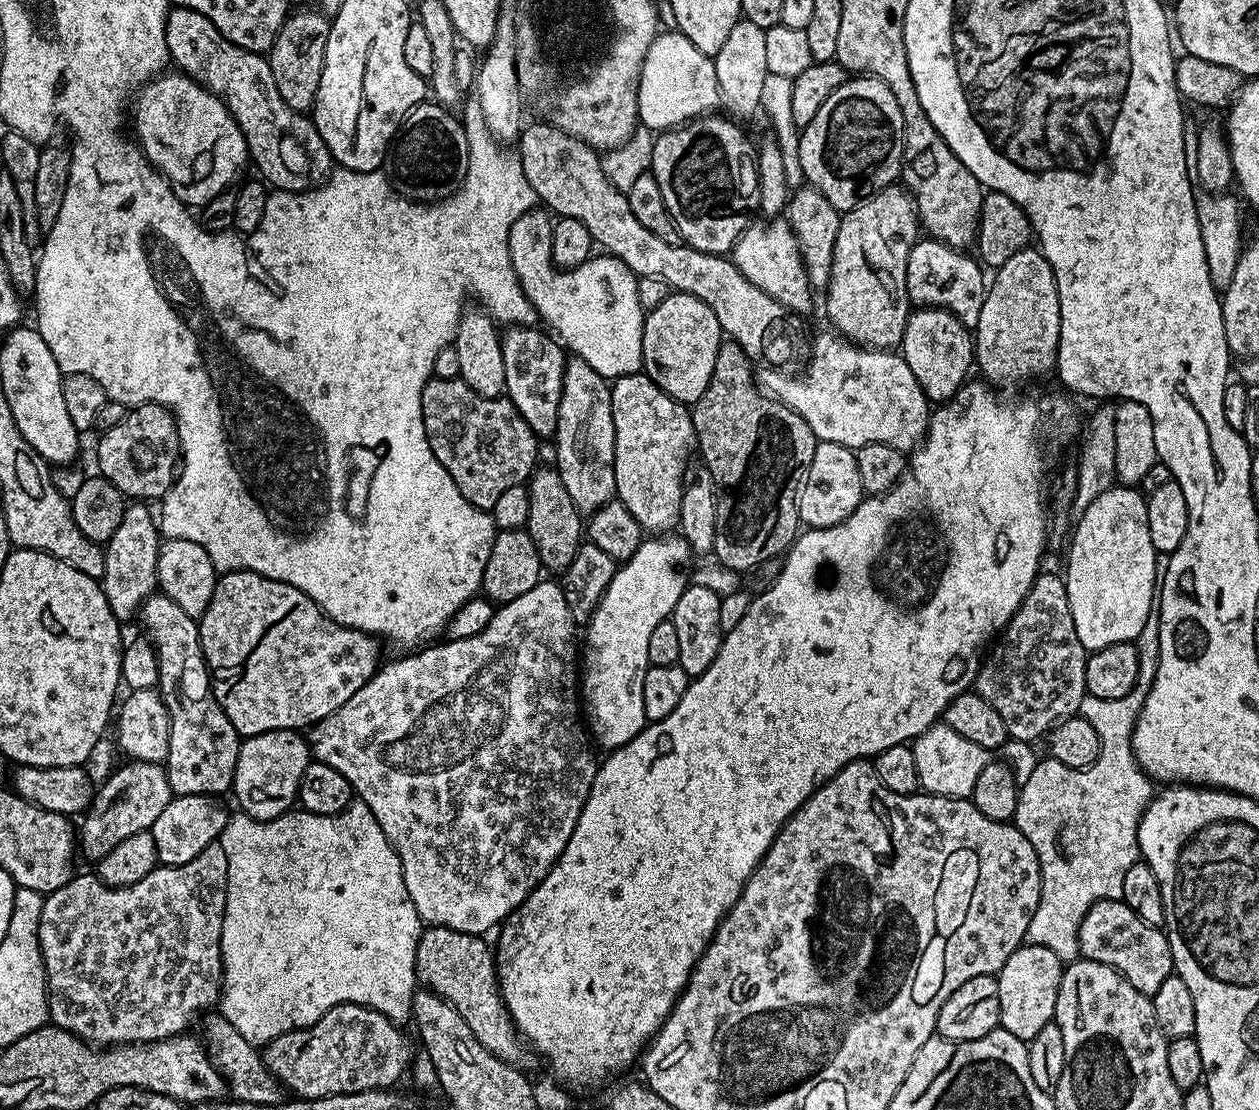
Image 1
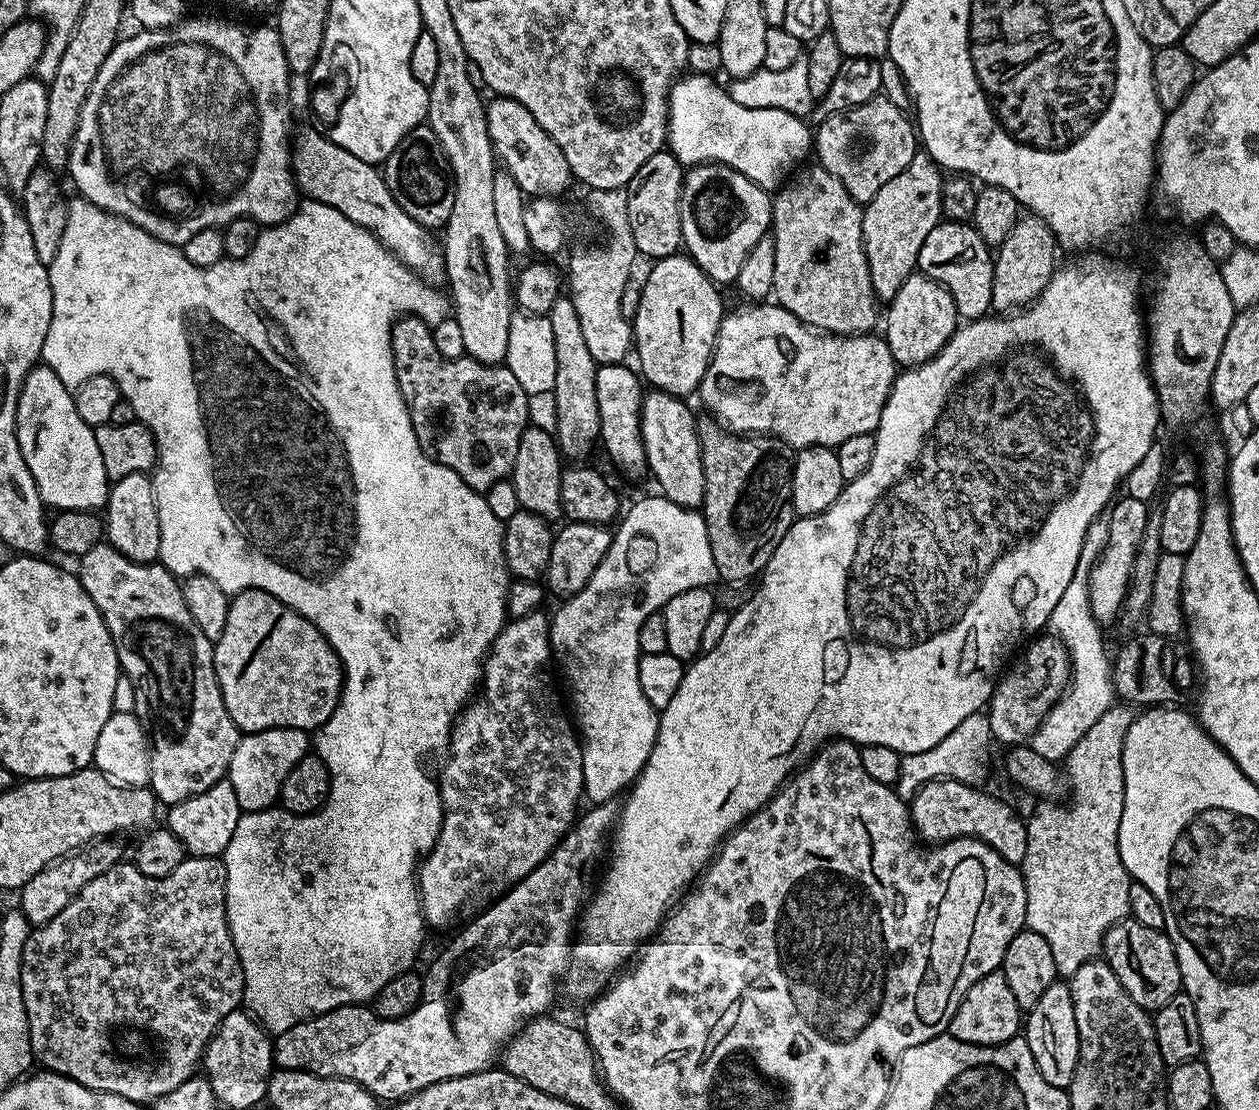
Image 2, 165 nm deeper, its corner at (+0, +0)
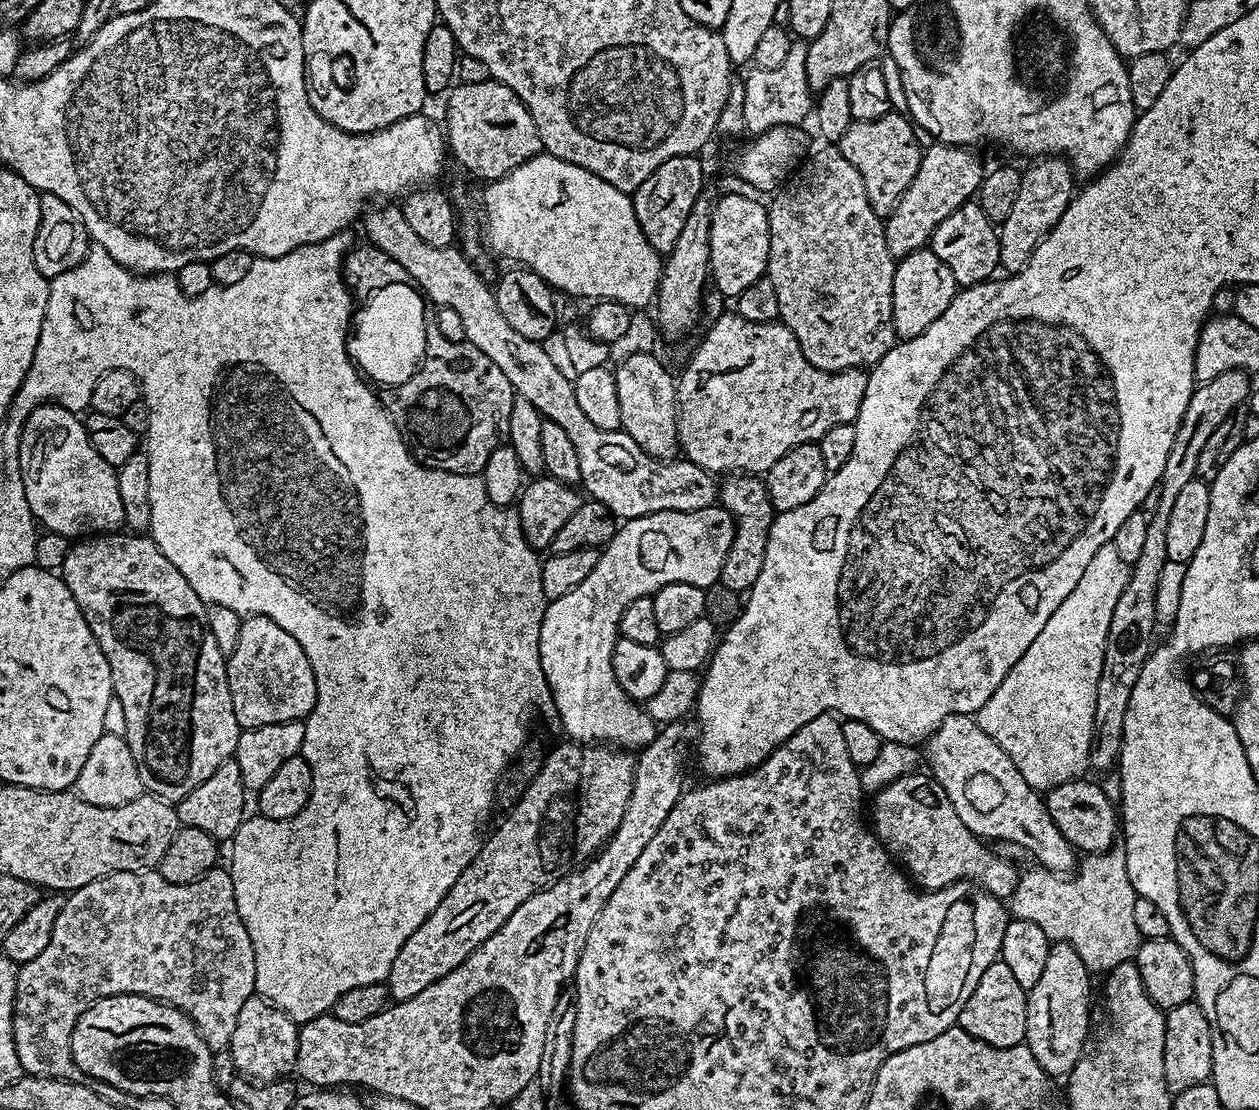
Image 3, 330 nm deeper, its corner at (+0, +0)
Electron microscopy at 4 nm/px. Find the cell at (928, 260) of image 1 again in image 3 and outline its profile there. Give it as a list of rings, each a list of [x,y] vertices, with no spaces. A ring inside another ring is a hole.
[[[969,202],[954,210],[950,218],[946,218],[934,230],[930,247],[946,266],[950,266],[950,274],[954,274],[957,285],[983,284],[997,275],[1000,268],[1000,237],[992,220],[986,218],[979,203]]]

